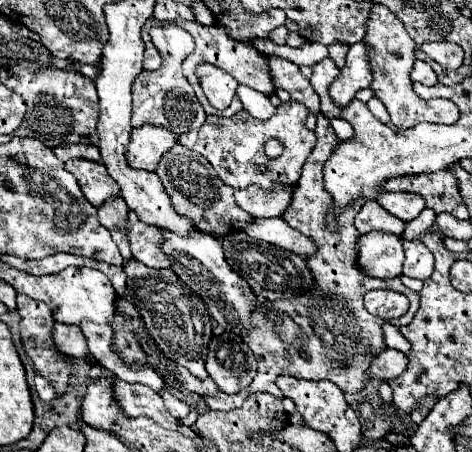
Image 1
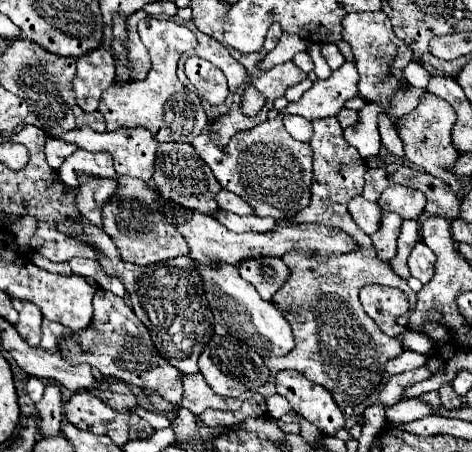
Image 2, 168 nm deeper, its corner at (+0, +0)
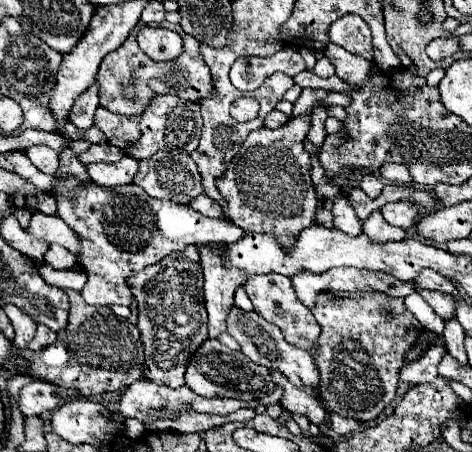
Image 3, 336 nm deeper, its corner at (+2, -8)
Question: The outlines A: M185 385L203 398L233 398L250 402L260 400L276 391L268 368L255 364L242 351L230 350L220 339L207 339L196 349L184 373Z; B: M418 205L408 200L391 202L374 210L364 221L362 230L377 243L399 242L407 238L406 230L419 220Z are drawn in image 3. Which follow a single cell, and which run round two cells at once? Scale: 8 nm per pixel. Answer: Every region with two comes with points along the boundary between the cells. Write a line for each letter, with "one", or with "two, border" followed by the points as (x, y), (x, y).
A: one
B: two, border (381, 209), (381, 214), (390, 224), (396, 225), (405, 231)

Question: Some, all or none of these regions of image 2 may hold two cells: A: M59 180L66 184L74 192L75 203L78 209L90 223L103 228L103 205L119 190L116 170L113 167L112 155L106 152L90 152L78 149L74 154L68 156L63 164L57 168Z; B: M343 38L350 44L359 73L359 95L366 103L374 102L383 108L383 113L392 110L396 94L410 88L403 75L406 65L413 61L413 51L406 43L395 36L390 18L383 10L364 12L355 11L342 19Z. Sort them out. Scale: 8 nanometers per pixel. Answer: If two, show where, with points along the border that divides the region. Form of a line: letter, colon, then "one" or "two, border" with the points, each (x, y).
A: two, border (116, 179), (114, 177), (101, 178), (81, 174), (78, 177), (78, 185), (69, 187)
B: one

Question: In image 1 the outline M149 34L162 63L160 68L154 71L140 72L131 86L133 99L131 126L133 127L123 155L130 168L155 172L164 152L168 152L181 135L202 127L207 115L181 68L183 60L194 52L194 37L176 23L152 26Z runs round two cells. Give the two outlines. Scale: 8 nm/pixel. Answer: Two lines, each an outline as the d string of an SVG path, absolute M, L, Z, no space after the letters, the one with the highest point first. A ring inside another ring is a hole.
M162 23L150 28L150 38L161 57L160 68L154 71L142 71L131 86L133 108L131 126L144 124L166 128L167 131L180 137L186 132L197 130L205 122L204 108L198 102L195 92L184 76L181 68L183 60L194 52L195 41L189 32L176 23Z
M144 124L132 127L123 155L130 168L155 172L158 161L168 152L178 137L166 128Z

